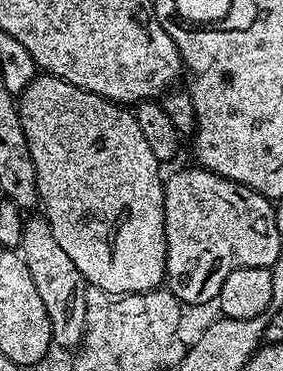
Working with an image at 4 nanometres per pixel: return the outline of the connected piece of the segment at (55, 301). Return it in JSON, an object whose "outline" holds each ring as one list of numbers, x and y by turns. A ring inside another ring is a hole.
{"outline":[[28,218,23,225,18,250,23,256,25,265,29,265,29,273,33,276,33,285,37,285,37,294,45,304,45,313,49,313,49,329,54,346,71,347,82,343,85,333,85,313,87,312,88,282,83,278,81,269,69,261,65,249,53,237,53,229,46,218]]}

